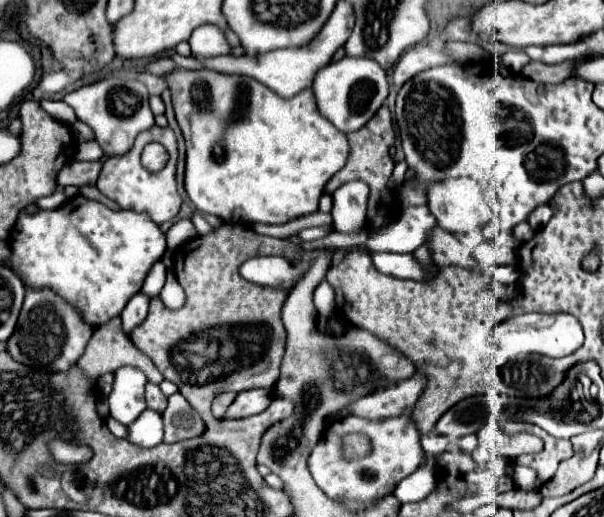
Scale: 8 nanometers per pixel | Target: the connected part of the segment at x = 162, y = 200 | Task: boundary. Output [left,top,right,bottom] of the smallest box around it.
[97,125,181,223]

